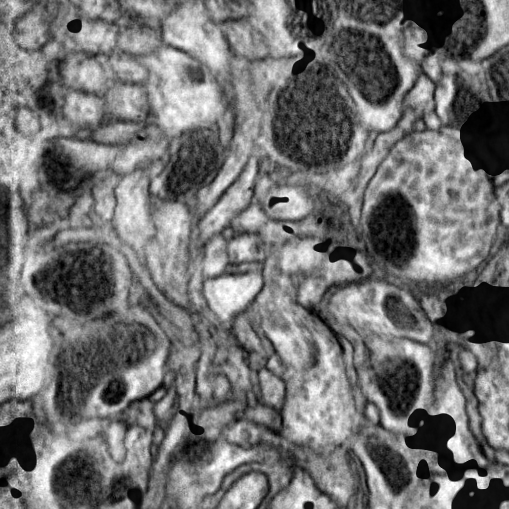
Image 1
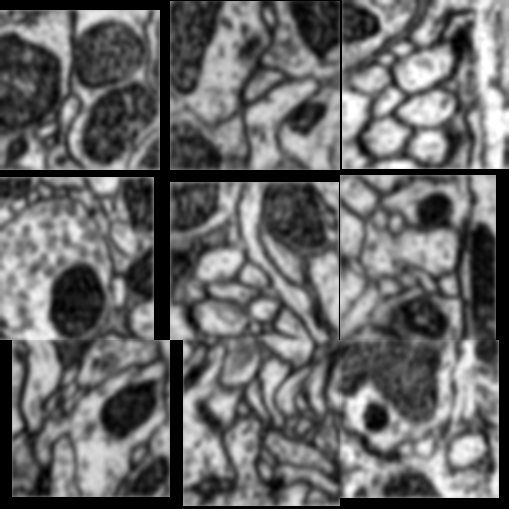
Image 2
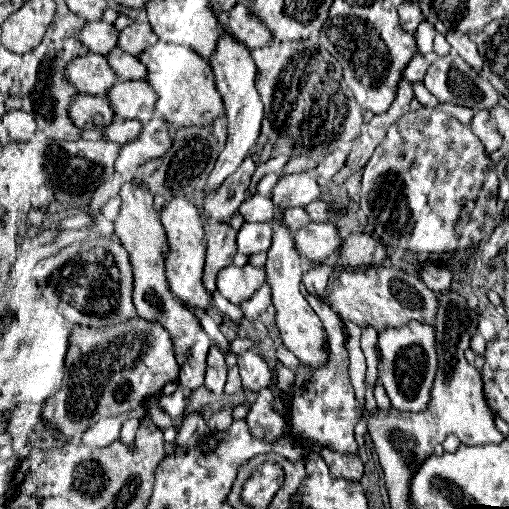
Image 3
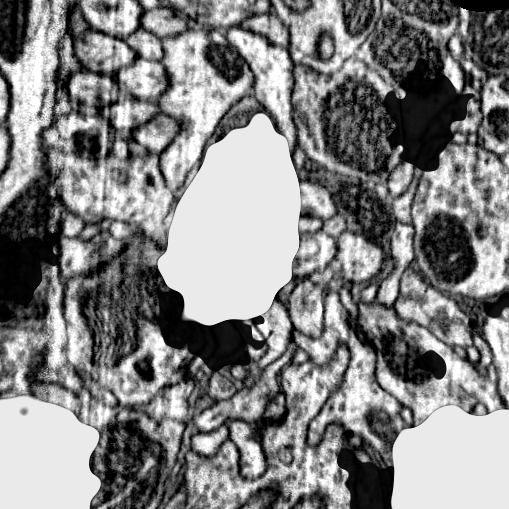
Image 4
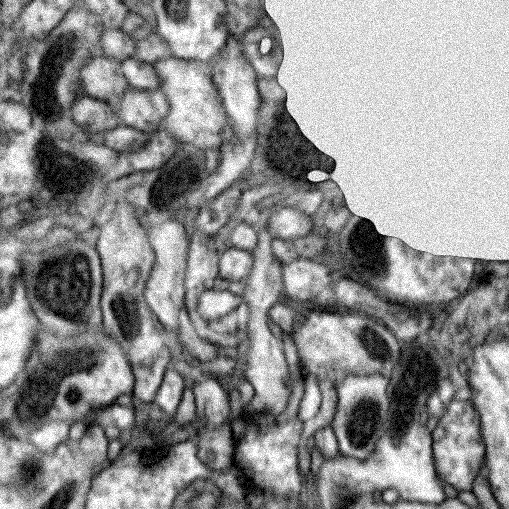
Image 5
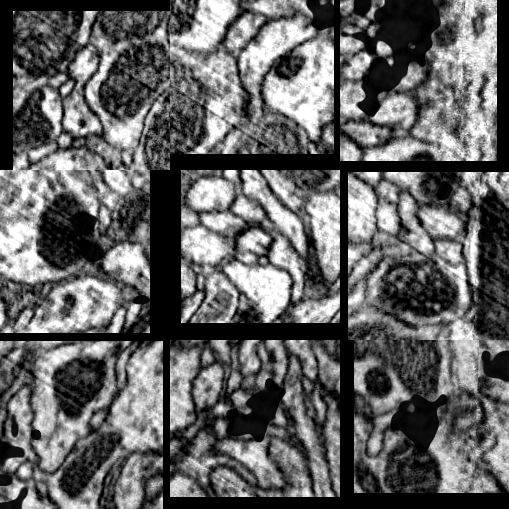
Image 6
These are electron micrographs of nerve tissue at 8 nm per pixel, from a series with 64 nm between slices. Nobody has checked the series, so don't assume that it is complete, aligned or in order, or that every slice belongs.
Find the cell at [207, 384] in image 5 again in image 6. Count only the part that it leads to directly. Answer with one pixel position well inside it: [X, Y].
[248, 364]

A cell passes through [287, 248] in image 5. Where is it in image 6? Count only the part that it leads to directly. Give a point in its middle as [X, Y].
[228, 226]

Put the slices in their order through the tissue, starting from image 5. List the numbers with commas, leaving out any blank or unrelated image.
5, 3, 1, 6, 2, 4

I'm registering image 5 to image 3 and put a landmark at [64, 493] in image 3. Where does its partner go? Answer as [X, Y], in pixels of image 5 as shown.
[2, 486]

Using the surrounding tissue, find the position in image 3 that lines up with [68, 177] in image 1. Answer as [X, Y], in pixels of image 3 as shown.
[65, 178]

